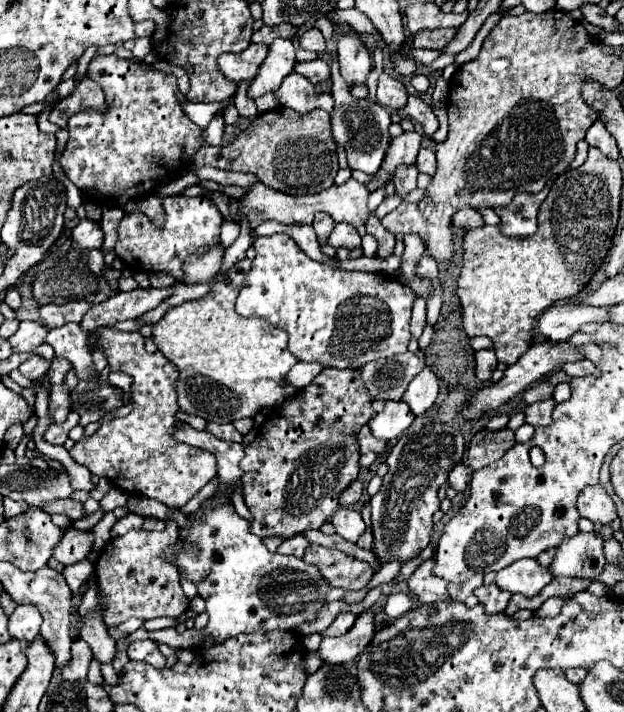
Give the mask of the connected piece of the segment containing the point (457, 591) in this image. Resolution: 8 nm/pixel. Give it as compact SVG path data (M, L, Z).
M477 574L469 582L463 582L461 586L449 586L449 594L451 594L453 600L459 600L459 602L463 602L467 606L477 606L479 602L477 602L477 596L473 594L473 590L477 586L481 586L481 584L483 584L483 576Z

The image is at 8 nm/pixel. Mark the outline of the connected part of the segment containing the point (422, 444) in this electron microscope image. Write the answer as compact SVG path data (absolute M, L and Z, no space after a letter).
M443 422L427 424L419 434L405 434L397 440L391 454L387 456L389 472L383 478L383 486L375 496L371 496L369 502L375 536L373 552L381 562L407 562L429 544L433 530L433 514L439 510L437 490L447 482L447 476L453 466L461 462L463 452L463 432Z

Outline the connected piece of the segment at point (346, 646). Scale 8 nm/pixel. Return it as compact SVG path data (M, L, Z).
M367 610L359 614L357 622L347 634L339 638L323 638L317 654L321 656L321 660L329 664L351 662L367 648L373 634L375 634L375 622L373 622L373 614Z

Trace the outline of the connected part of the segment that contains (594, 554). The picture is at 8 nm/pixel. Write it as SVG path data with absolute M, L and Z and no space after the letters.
M579 532L573 538L565 538L557 548L557 554L551 564L553 578L573 576L573 578L597 578L605 566L603 556L603 538L597 532L583 534Z

